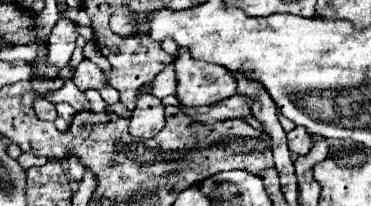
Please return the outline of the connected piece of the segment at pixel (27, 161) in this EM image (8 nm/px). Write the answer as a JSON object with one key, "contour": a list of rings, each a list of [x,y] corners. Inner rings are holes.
{"contour":[[[22,153],[17,161],[24,169],[28,169],[32,166],[42,166],[48,161],[48,159],[43,156],[35,156],[30,153]]]}

